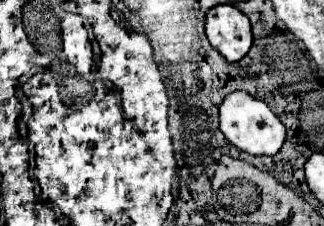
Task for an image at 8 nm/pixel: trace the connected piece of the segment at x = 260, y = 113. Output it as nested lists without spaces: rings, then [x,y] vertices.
[[[234,91],[226,95],[220,105],[220,131],[232,145],[250,155],[276,155],[286,139],[286,127],[282,121],[262,99],[252,97],[248,91]]]

